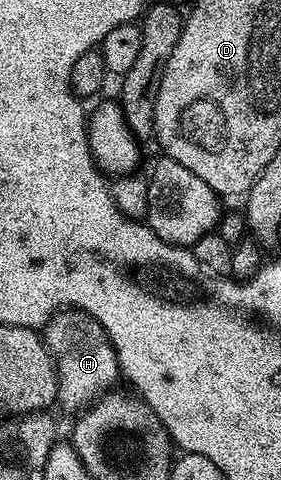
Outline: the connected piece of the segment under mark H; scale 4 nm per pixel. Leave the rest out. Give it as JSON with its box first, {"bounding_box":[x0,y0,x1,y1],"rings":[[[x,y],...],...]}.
{"bounding_box":[41,308,120,411],"rings":[[[63,308],[55,312],[41,331],[41,336],[50,350],[54,366],[58,369],[58,396],[56,402],[59,407],[62,405],[66,410],[81,411],[103,392],[109,391],[113,387],[110,385],[114,381],[119,381],[120,371],[114,345],[110,343],[110,338],[104,332],[102,325],[91,314],[87,314],[85,310]]]}

